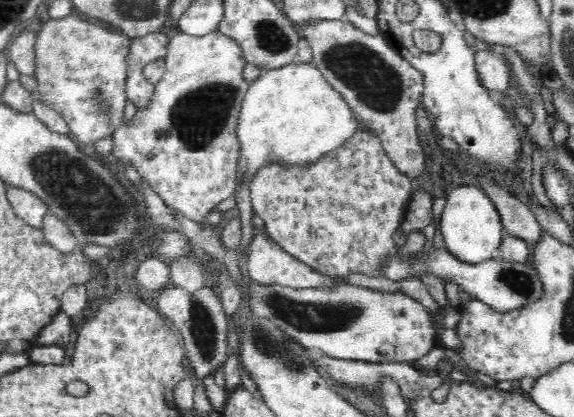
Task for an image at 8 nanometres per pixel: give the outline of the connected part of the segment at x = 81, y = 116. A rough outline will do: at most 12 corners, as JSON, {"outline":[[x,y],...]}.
{"outline":[[77,16],[36,33],[41,100],[80,145],[115,134],[133,39]]}

